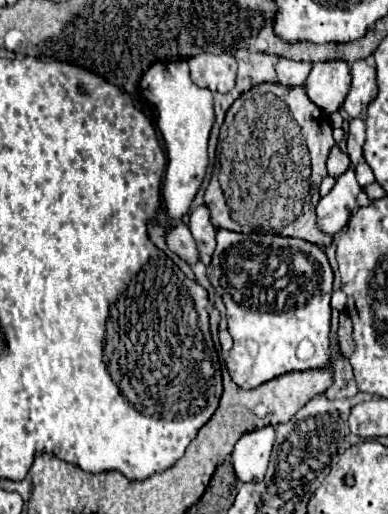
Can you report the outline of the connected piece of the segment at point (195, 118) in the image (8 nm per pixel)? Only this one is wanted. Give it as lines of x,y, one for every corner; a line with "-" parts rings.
188,60
154,62
140,80
140,92
158,110
156,124
166,146
168,166
162,184
162,200
170,218
182,220
188,214
208,168
208,136
214,124
212,92
192,82

